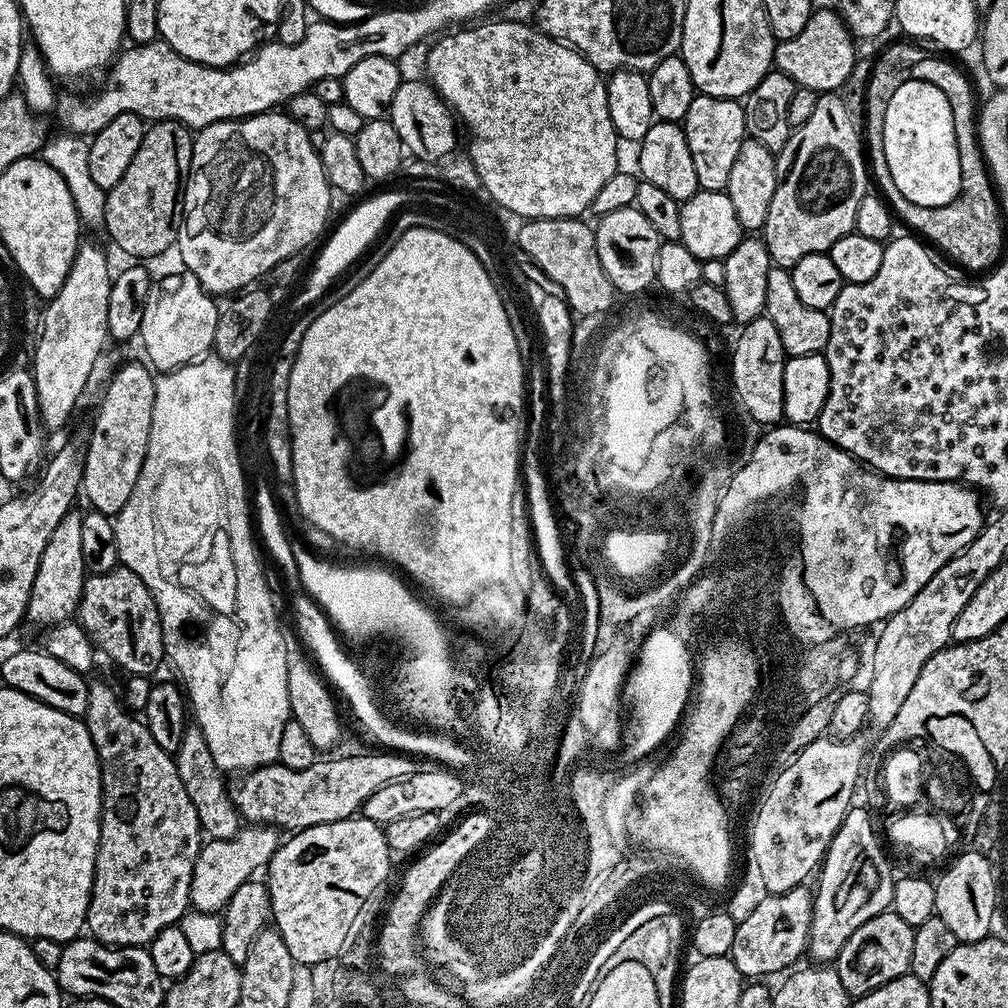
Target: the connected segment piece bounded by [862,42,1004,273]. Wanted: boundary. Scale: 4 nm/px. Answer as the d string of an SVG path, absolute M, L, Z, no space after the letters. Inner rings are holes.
M896 42L889 43L880 52L880 57L873 62L872 73L868 76L868 89L865 90L864 101L862 101L864 110L862 132L866 137L866 160L870 165L871 179L884 199L888 201L893 213L899 219L901 216L913 228L909 228L913 233L919 234L929 245L937 244L950 259L957 260L962 267L973 268L974 271L983 273L1001 259L1000 247L1004 244L1004 224L1000 221L999 202L1001 201L998 199L997 189L994 187L994 181L989 173L988 165L984 162L984 154L980 147L978 100L976 104L972 84L964 77L963 70L955 68L950 61L943 60L943 58L948 59L943 55L940 57L926 54L922 62L918 62L910 70L913 80L928 80L934 86L938 86L942 94L946 94L946 102L950 102L954 114L958 162L962 170L960 192L953 200L946 202L946 206L923 208L907 200L896 189L894 178L890 178L890 170L886 166L883 142L884 115L894 90L898 90L898 86L892 84L892 52L896 52Z

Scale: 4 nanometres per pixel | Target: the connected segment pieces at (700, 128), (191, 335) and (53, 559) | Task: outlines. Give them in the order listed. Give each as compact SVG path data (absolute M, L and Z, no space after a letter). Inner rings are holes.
M698 94L690 102L690 110L684 115L682 127L690 146L690 158L694 158L694 170L698 173L701 189L706 192L725 191L734 158L738 158L738 146L742 146L746 138L743 103Z
M179 270L149 285L138 333L149 365L159 373L170 372L205 355L212 346L217 329L219 305L192 272Z
M71 510L58 522L42 558L38 562L38 574L28 599L27 623L53 626L64 621L71 621L77 615L80 606L80 595L84 589L86 569L82 562L82 522L81 513Z

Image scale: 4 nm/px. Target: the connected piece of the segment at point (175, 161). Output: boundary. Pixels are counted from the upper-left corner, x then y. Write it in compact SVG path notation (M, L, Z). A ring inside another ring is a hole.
M157 120L147 125L144 137L142 138L142 146L138 146L138 154L134 154L134 159L130 162L130 166L126 166L126 174L122 174L122 178L118 181L118 186L107 189L105 198L105 218L102 228L108 231L108 236L125 252L128 256L160 256L169 247L170 249L176 243L176 231L180 228L180 218L182 215L182 201L184 199L184 182L188 178L190 170L190 162L192 161L192 141L193 133L186 125L180 124L176 120Z

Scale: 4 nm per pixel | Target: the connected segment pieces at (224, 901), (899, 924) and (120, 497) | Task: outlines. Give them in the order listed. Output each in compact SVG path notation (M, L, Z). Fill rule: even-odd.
M263 824L241 827L225 840L209 839L194 862L189 894L191 907L197 912L219 913L227 906L230 894L234 894L242 882L253 879L257 875L256 868L263 869L281 843L281 833L275 827Z
M891 910L862 922L862 926L846 938L846 946L842 946L834 961L834 969L842 980L842 986L846 986L849 997L864 996L878 986L905 975L912 967L910 954L914 954L915 933L916 929L902 922L902 918Z
M121 363L108 379L103 396L99 397L97 404L100 405L96 408L92 437L86 440L82 496L92 503L89 505L95 511L104 516L115 517L122 506L130 502L134 482L138 482L138 474L148 449L155 389L156 382L147 363Z

